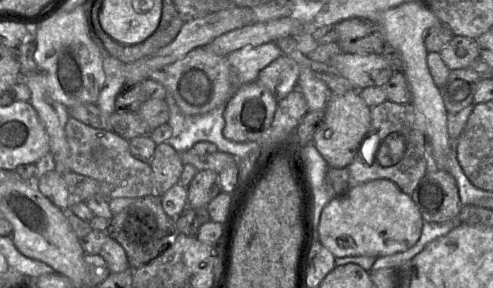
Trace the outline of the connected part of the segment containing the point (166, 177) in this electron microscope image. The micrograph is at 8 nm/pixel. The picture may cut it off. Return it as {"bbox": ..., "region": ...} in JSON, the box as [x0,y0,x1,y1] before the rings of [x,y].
{"bbox":[149,142,185,196],"region":[[[165,142],[157,145],[149,165],[153,174],[153,194],[162,196],[178,183],[185,164],[180,154]]]}

